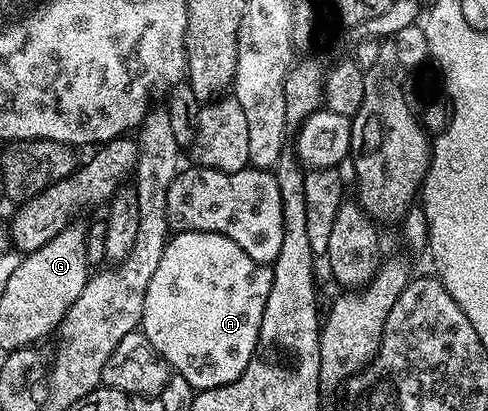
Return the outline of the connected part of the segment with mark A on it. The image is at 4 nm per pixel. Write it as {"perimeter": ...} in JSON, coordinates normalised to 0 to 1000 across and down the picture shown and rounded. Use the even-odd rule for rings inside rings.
{"perimeter":[[[359,564],[334,601],[330,637],[322,637],[322,659],[314,676],[305,676],[305,706],[297,706],[297,745],[293,747],[293,783],[289,791],[291,825],[318,844],[326,864],[342,878],[344,888],[369,915],[379,920],[400,949],[443,944],[461,939],[469,929],[488,925],[490,912],[502,900],[502,891],[525,864],[531,835],[531,796],[535,793],[535,764],[543,764],[543,735],[551,725],[555,703],[555,652],[543,642],[529,642],[486,589],[461,579],[443,564]]]}

